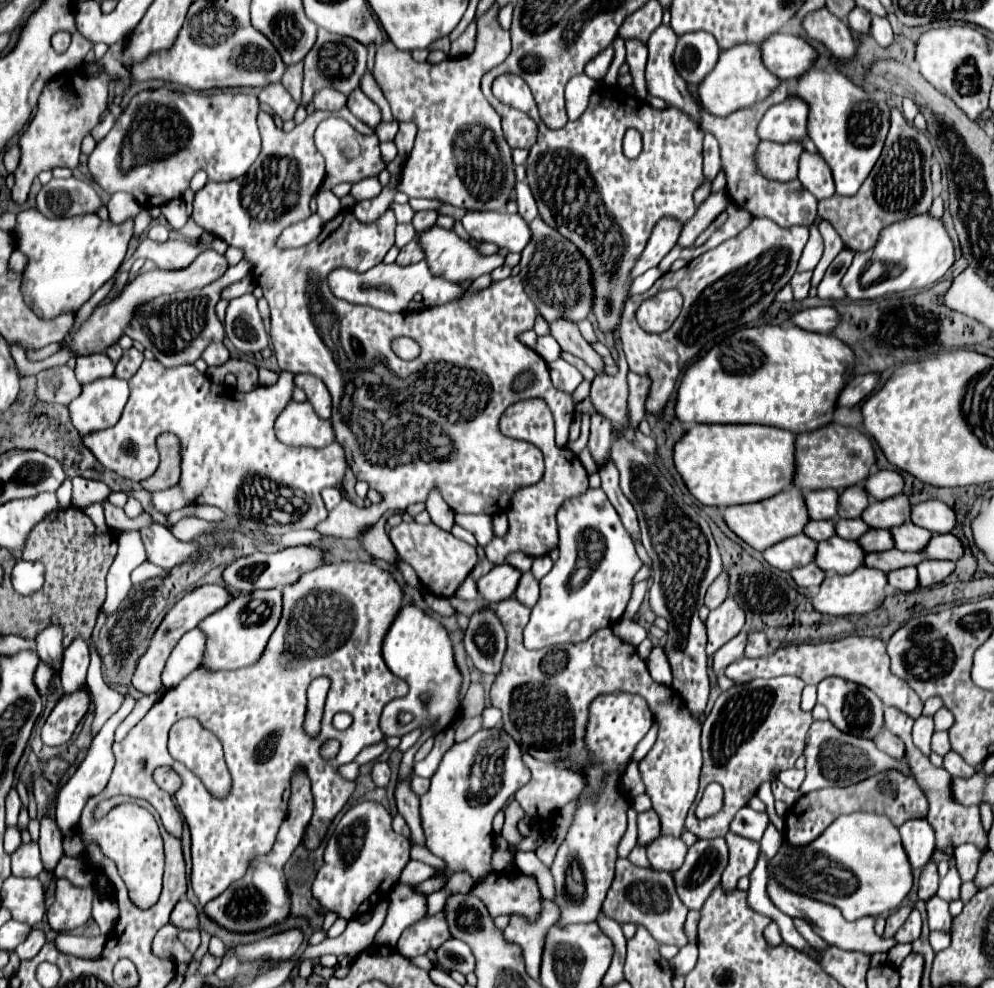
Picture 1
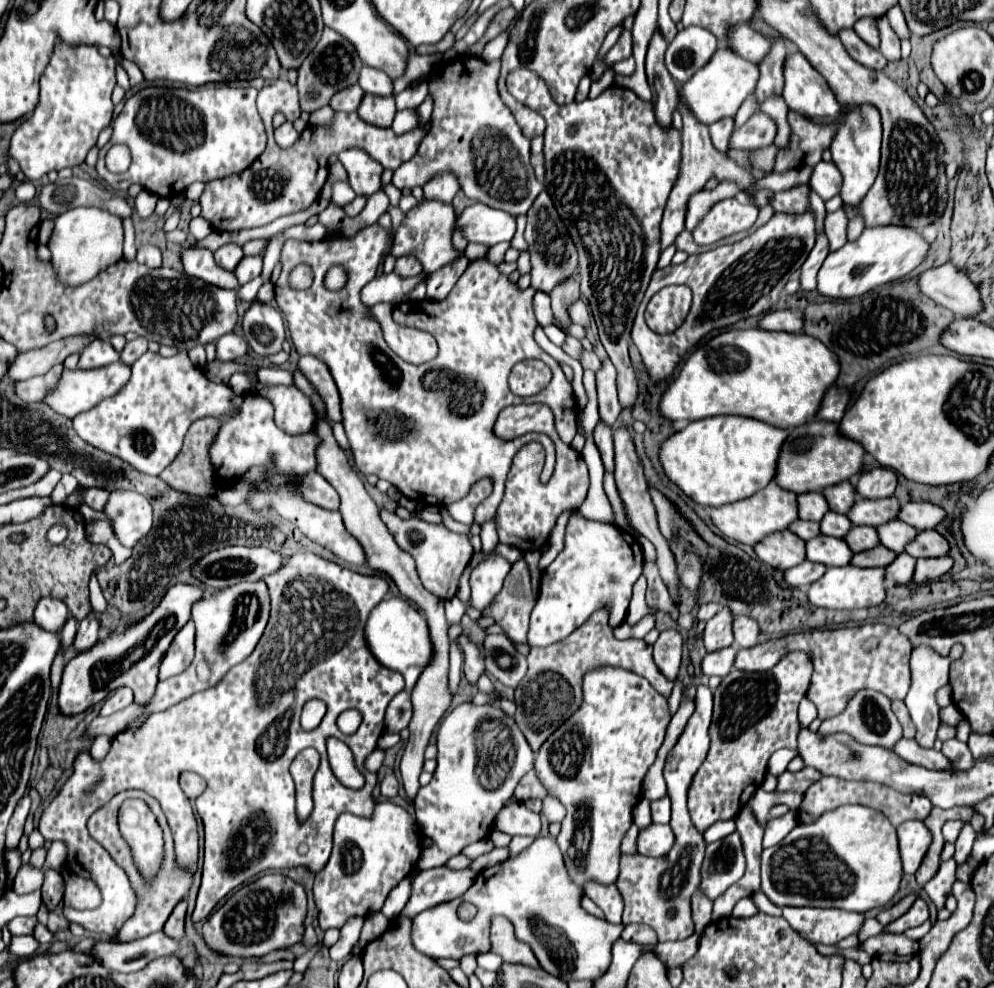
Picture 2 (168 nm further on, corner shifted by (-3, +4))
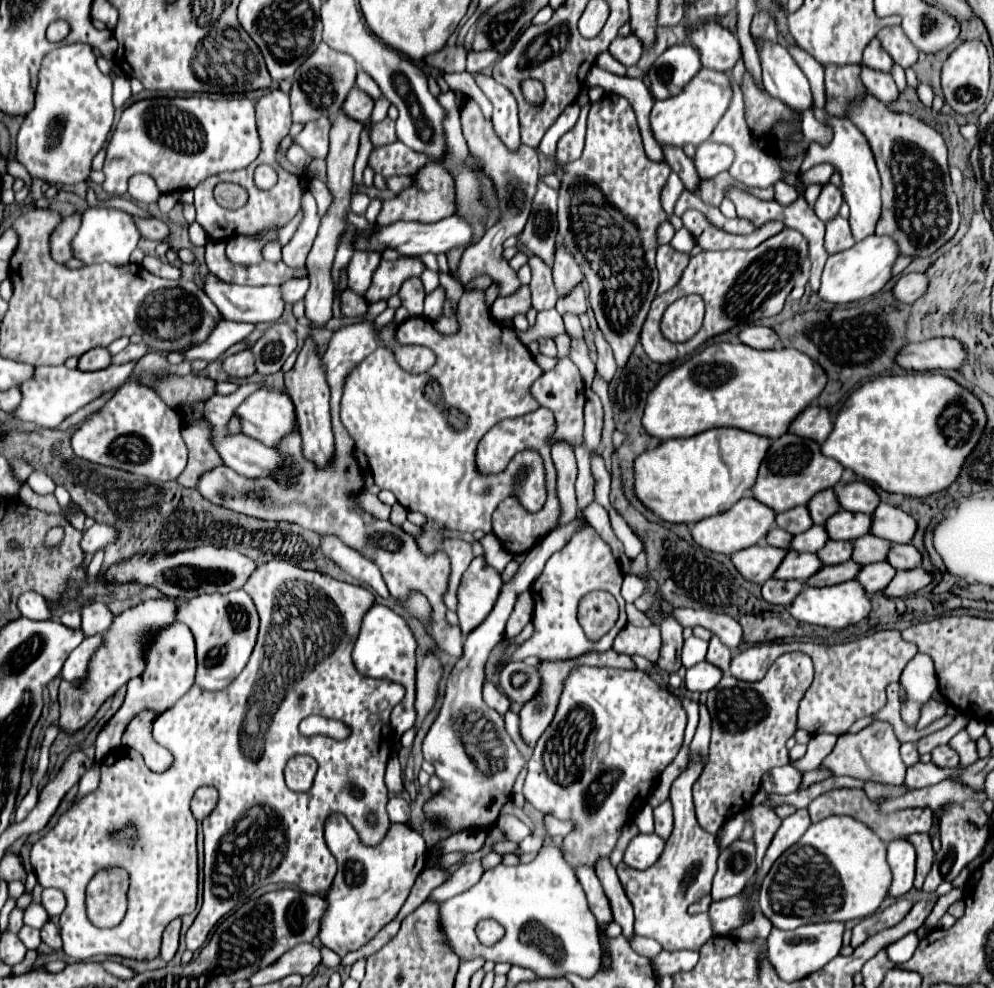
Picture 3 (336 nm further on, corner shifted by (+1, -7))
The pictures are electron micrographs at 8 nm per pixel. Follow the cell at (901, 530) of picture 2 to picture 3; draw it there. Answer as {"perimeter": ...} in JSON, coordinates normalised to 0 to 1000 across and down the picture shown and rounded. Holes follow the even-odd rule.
{"perimeter":[[[869,540],[861,545],[857,557],[857,567],[865,571],[877,571],[877,569],[887,569],[895,557],[895,551],[889,549],[887,545],[881,545],[877,540]]]}

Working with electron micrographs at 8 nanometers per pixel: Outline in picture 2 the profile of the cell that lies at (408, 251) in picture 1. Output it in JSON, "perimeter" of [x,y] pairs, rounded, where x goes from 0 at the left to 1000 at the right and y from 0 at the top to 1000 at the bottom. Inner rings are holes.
{"perimeter":[[[404,258],[400,264],[398,264],[398,270],[396,274],[404,280],[414,280],[414,278],[421,278],[425,276],[425,266],[416,260],[416,258]]]}

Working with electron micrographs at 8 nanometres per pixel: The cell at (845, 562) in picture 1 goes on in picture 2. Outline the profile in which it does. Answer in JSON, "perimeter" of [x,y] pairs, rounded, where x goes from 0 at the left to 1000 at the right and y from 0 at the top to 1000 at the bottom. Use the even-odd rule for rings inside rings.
{"perimeter":[[[823,541],[815,548],[811,548],[811,564],[813,568],[827,570],[831,574],[841,572],[853,572],[857,568],[857,556],[849,550],[849,546]]]}

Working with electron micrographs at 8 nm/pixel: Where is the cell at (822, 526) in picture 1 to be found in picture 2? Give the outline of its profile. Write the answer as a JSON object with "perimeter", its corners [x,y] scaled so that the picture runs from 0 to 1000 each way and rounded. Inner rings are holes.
{"perimeter":[[[803,525],[803,527],[799,527],[793,535],[799,537],[803,544],[807,544],[807,546],[811,546],[811,548],[817,546],[817,544],[821,544],[821,541],[825,541],[825,529],[823,529],[823,527]]]}

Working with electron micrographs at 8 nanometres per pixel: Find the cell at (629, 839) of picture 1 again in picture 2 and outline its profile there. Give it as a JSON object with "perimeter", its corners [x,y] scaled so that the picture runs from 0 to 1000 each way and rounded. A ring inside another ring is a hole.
{"perimeter":[[[644,809],[644,813],[638,817],[638,833],[642,835],[642,839],[648,839],[656,833],[656,829],[654,829],[654,811],[652,809]]]}

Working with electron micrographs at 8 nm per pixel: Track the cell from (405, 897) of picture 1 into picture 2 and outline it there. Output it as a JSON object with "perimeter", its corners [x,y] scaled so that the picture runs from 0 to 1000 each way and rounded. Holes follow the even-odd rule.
{"perimeter":[[[437,878],[419,882],[414,886],[412,910],[404,920],[404,928],[416,928],[431,918],[439,918],[447,912],[463,908],[475,894],[479,884],[473,880],[455,882],[449,878]]]}

